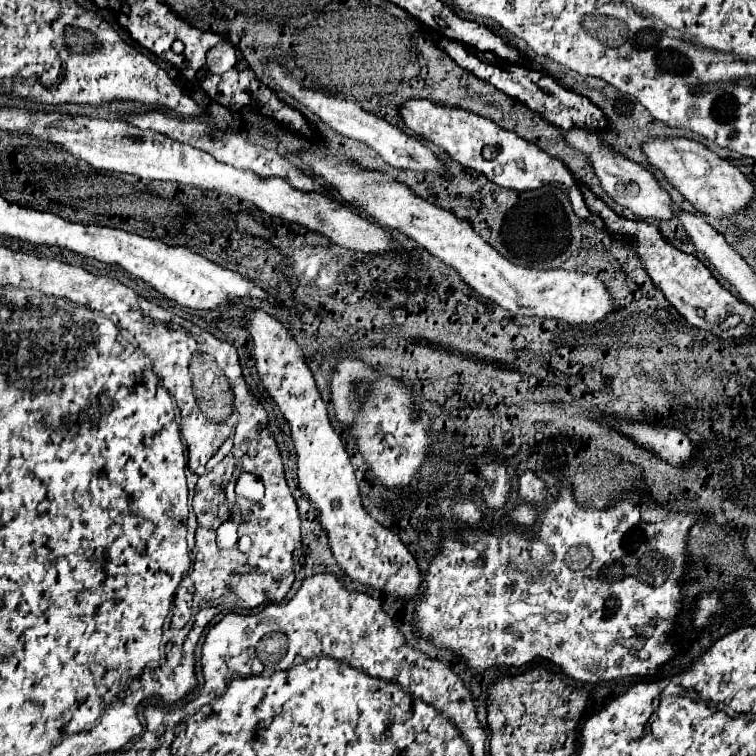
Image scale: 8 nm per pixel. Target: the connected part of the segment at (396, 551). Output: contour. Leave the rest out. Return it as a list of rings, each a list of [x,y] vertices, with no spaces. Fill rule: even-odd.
[[[247,311],[245,321],[247,331],[253,337],[259,377],[291,425],[291,437],[299,457],[299,489],[309,495],[311,503],[317,507],[319,521],[329,533],[329,545],[337,563],[353,581],[371,585],[401,599],[415,597],[423,581],[415,557],[393,531],[379,525],[363,509],[349,455],[339,433],[335,433],[329,423],[327,407],[319,395],[301,347],[277,319],[263,311]]]

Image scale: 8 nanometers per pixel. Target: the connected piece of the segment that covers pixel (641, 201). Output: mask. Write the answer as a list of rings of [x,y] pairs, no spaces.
[[[577,129],[577,131],[569,131],[569,133],[563,131],[563,135],[565,135],[565,139],[569,141],[571,147],[583,151],[583,153],[589,157],[589,161],[593,163],[593,169],[595,169],[597,177],[601,179],[601,187],[603,187],[603,189],[607,191],[607,195],[609,195],[611,199],[615,199],[619,205],[631,209],[631,211],[633,211],[635,215],[639,215],[641,219],[669,221],[671,217],[675,217],[675,207],[673,207],[675,203],[673,203],[671,195],[659,185],[657,177],[655,177],[649,169],[645,169],[643,165],[637,165],[637,163],[625,159],[623,155],[615,155],[615,153],[603,143],[603,139],[601,139],[597,133],[593,133],[593,131],[581,131],[581,129]]]

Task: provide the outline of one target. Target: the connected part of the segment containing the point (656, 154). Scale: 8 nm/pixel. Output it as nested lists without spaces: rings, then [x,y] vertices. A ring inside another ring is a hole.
[[[649,139],[643,145],[645,155],[649,157],[649,163],[657,167],[667,181],[681,191],[681,195],[699,211],[709,217],[731,217],[741,211],[745,211],[755,197],[753,185],[747,181],[747,177],[739,171],[739,167],[731,165],[729,161],[717,157],[707,147],[699,145],[691,139]]]

